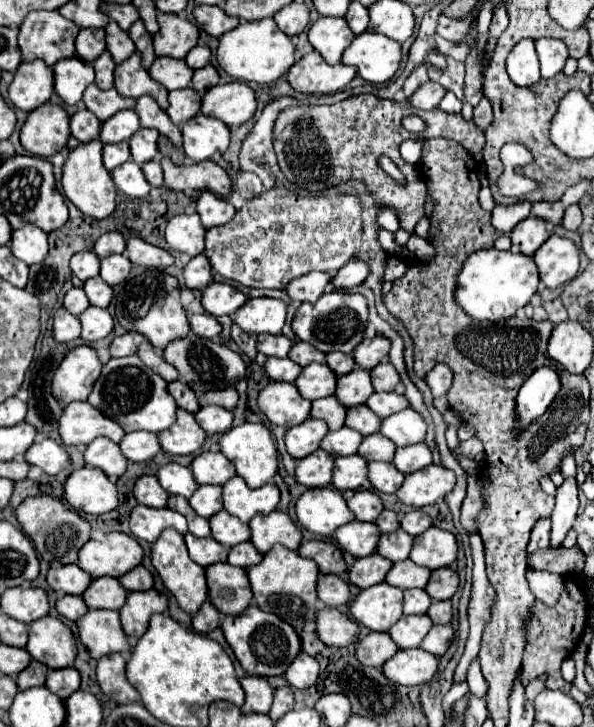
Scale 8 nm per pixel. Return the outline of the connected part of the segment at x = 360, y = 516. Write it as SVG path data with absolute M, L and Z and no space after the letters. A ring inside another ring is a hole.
M355 491L347 503L357 521L375 521L383 511L383 501L375 491Z

